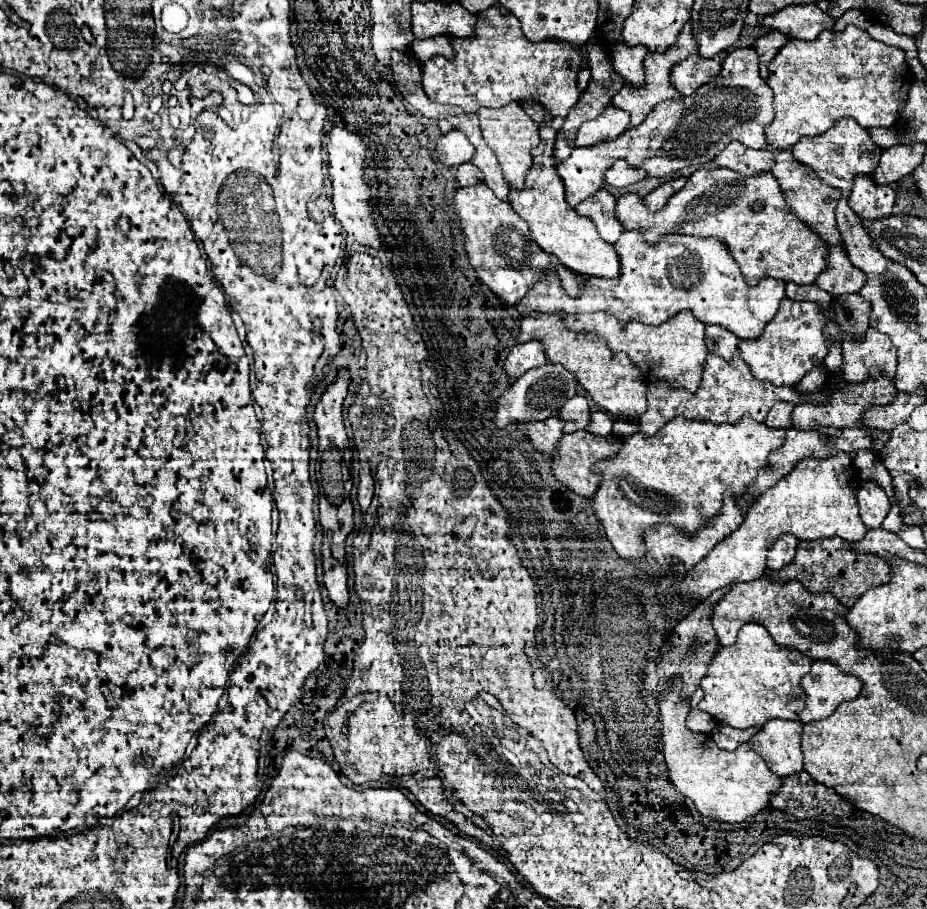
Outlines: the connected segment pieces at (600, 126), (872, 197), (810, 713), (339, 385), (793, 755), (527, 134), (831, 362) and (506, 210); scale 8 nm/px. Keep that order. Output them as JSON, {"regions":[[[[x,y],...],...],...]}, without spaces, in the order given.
{"regions":[[[[608,104],[596,120],[588,120],[580,126],[576,136],[576,146],[592,146],[600,140],[614,140],[628,128],[630,128],[628,112]]],[[[870,174],[856,176],[848,206],[864,220],[876,220],[892,214],[896,186],[880,186]]],[[[816,660],[812,670],[804,676],[802,688],[806,694],[806,708],[800,712],[800,722],[828,718],[842,702],[860,694],[862,682],[850,674],[842,674],[834,664]]],[[[340,368],[334,382],[326,386],[320,402],[314,408],[314,424],[318,428],[320,450],[326,448],[348,448],[348,436],[342,420],[342,402],[346,398],[346,390],[350,384],[348,368]]],[[[768,720],[760,732],[750,738],[750,748],[760,754],[768,768],[778,776],[790,776],[800,772],[802,724],[790,720]]],[[[512,102],[498,110],[482,108],[482,110],[478,110],[478,118],[480,118],[482,136],[484,136],[486,144],[492,148],[492,152],[496,154],[510,188],[524,188],[526,172],[532,168],[530,150],[540,144],[540,130],[536,126],[536,122],[524,112],[524,108],[518,102]]],[[[834,344],[834,346],[830,348],[830,352],[828,352],[826,360],[824,360],[824,366],[826,366],[826,370],[828,370],[828,372],[834,372],[834,370],[838,370],[838,368],[840,368],[840,364],[842,364],[840,344]]],[[[476,184],[468,188],[458,188],[454,194],[454,206],[460,218],[462,232],[466,236],[466,252],[470,264],[478,272],[478,278],[508,306],[516,306],[528,294],[528,290],[540,282],[540,274],[548,270],[548,266],[558,266],[556,274],[560,274],[560,286],[568,290],[568,296],[576,298],[580,286],[588,282],[588,276],[576,274],[564,268],[558,258],[546,254],[536,242],[530,238],[528,224],[512,210],[510,204],[498,200],[494,192],[486,184]]]]}

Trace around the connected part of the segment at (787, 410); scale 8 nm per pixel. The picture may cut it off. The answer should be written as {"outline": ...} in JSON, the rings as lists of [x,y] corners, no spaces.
{"outline":[[[776,402],[776,406],[772,406],[772,410],[766,416],[766,424],[770,428],[790,428],[790,414],[792,414],[792,404],[790,402]]]}

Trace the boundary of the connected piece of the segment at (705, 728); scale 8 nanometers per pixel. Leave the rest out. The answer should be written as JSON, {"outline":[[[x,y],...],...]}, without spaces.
{"outline":[[[700,686],[696,688],[696,692],[692,694],[692,708],[690,708],[690,714],[688,714],[688,720],[686,720],[686,726],[692,730],[692,732],[704,732],[704,734],[710,734],[714,730],[714,718],[710,714],[704,714],[698,710],[698,702],[702,700],[702,690]]]}

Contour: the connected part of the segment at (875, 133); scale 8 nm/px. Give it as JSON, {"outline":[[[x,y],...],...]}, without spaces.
{"outline":[[[872,128],[868,130],[872,140],[880,146],[880,148],[890,148],[898,142],[898,132],[894,128]]]}

